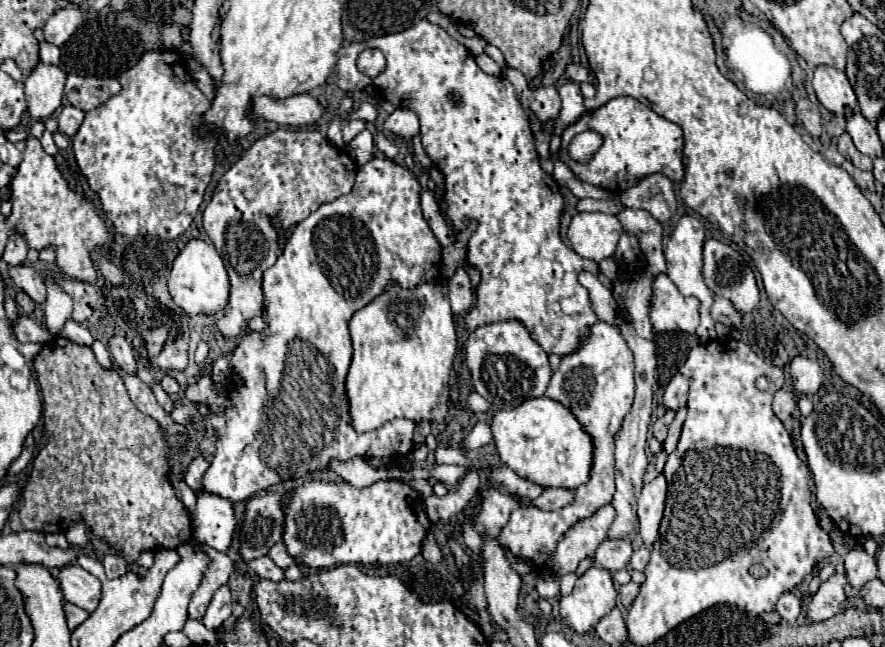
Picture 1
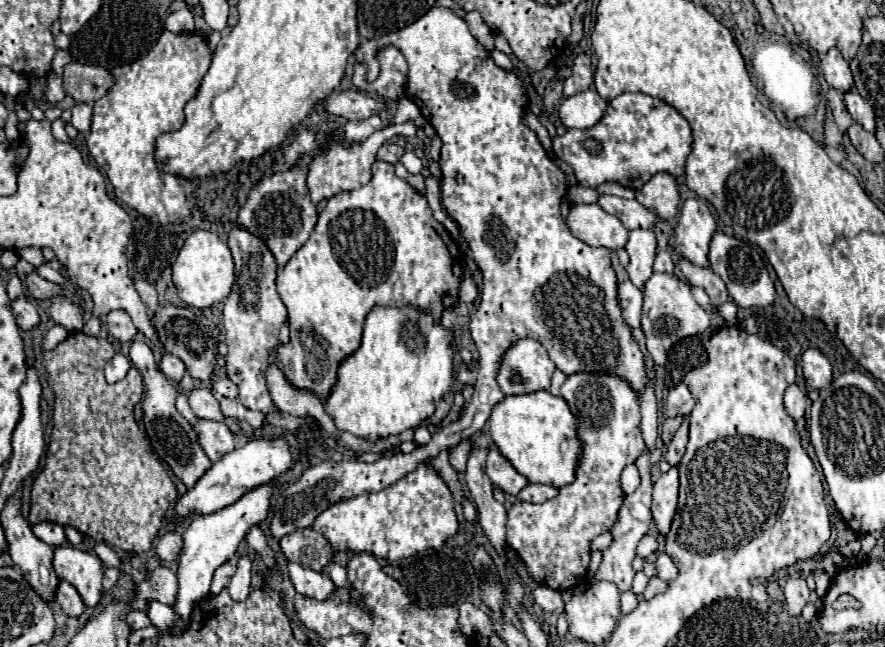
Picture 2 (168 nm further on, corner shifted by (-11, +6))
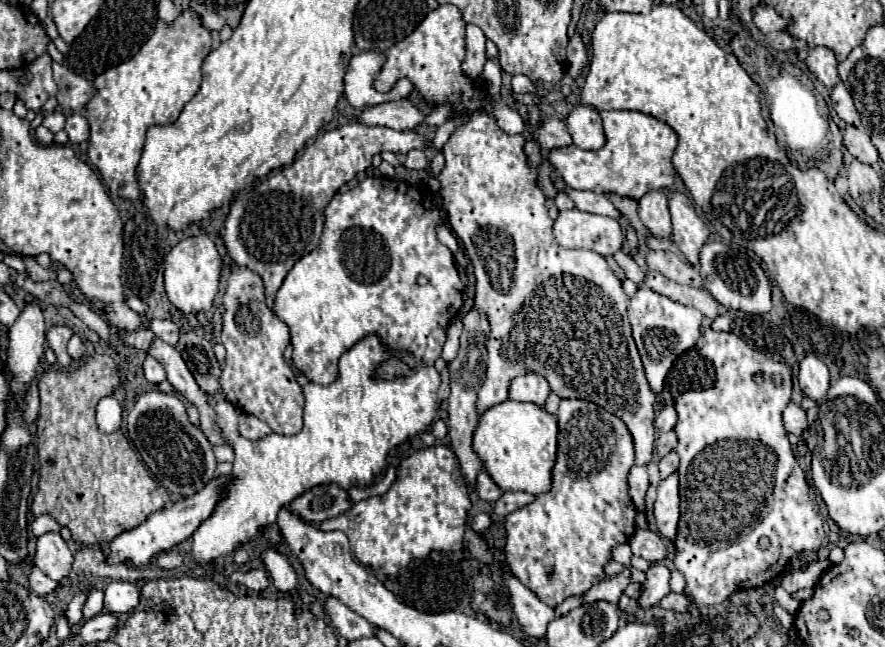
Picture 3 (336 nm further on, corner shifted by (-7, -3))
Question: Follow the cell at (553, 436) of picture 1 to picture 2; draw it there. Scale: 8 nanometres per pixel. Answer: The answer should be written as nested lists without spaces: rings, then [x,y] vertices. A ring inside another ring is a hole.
[[[546,390],[520,394],[520,396],[506,396],[504,400],[500,400],[494,406],[488,424],[490,424],[490,436],[492,436],[494,444],[498,446],[500,454],[528,482],[532,482],[532,484],[548,484],[548,486],[554,486],[554,488],[562,488],[564,484],[572,482],[576,460],[580,456],[580,440],[576,438],[576,418],[570,412],[564,398],[552,396]]]

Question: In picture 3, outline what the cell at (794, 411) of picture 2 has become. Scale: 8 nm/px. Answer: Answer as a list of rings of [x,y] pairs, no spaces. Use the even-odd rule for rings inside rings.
[[[788,403],[784,409],[784,427],[788,433],[798,437],[806,429],[806,411],[796,403]]]

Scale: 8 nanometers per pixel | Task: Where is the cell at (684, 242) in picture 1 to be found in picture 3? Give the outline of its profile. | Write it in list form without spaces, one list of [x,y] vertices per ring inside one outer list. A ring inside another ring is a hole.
[[[674,193],[670,197],[670,215],[672,215],[672,241],[686,255],[686,259],[696,267],[702,245],[706,243],[710,231],[704,221],[696,215],[692,199],[684,193]]]

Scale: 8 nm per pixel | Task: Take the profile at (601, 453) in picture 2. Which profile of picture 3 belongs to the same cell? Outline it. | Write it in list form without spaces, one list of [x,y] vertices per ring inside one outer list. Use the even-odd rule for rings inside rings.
[[[562,399],[558,411],[558,459],[552,473],[552,489],[538,495],[534,503],[506,517],[506,561],[510,571],[550,607],[572,595],[586,593],[604,577],[602,567],[610,559],[614,545],[634,535],[636,507],[628,495],[628,471],[634,465],[634,441],[620,417],[592,405],[590,401]]]

